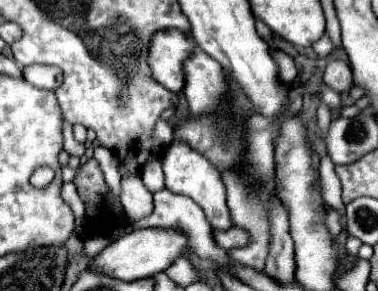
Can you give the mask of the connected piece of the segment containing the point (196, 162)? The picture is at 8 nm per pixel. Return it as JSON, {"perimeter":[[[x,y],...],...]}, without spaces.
{"perimeter":[[[176,140],[172,142],[162,156],[162,170],[166,174],[166,188],[176,192],[176,194],[184,194],[188,198],[192,198],[206,214],[208,222],[218,228],[218,230],[228,230],[232,228],[230,222],[230,212],[226,210],[226,190],[222,186],[222,178],[220,172],[196,150],[192,150],[190,146],[186,146],[186,142]]]}

